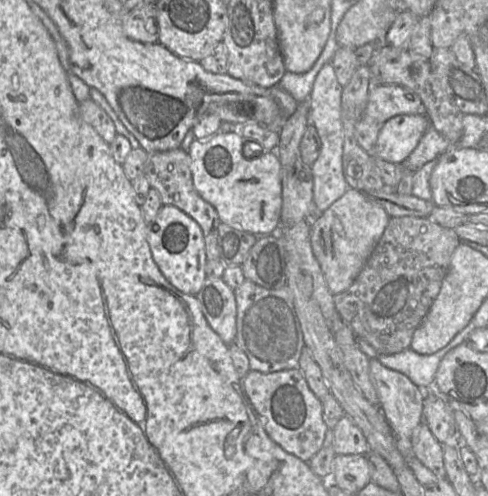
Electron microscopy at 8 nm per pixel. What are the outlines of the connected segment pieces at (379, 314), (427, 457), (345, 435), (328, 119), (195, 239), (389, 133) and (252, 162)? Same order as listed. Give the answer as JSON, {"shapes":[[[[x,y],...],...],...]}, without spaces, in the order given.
{"shapes":[[[[391,217],[383,235],[351,286],[333,295],[342,321],[352,329],[357,338],[370,344],[378,354],[392,355],[410,348],[413,334],[439,294],[452,254],[460,243],[461,240],[454,229],[442,227],[428,218]]],[[[424,421],[415,429],[410,441],[417,459],[437,477],[446,479],[443,445],[433,436]]],[[[345,414],[333,428],[333,447],[336,455],[367,455],[372,452],[359,427]]],[[[330,63],[325,64],[316,76],[309,96],[308,112],[308,123],[316,128],[321,139],[320,154],[311,165],[314,180],[313,199],[321,212],[327,210],[351,189],[343,174],[344,127],[341,117],[342,91],[343,86],[339,84],[334,68]]],[[[162,205],[156,217],[147,222],[146,240],[152,260],[164,278],[178,291],[195,296],[206,279],[207,262],[199,224],[176,206]]],[[[425,114],[397,115],[380,126],[374,156],[402,164],[431,125]]],[[[218,132],[205,140],[195,139],[188,148],[193,185],[199,195],[216,209],[222,223],[254,235],[270,235],[281,224],[281,162],[272,151],[245,158],[245,141],[233,132]]]]}

